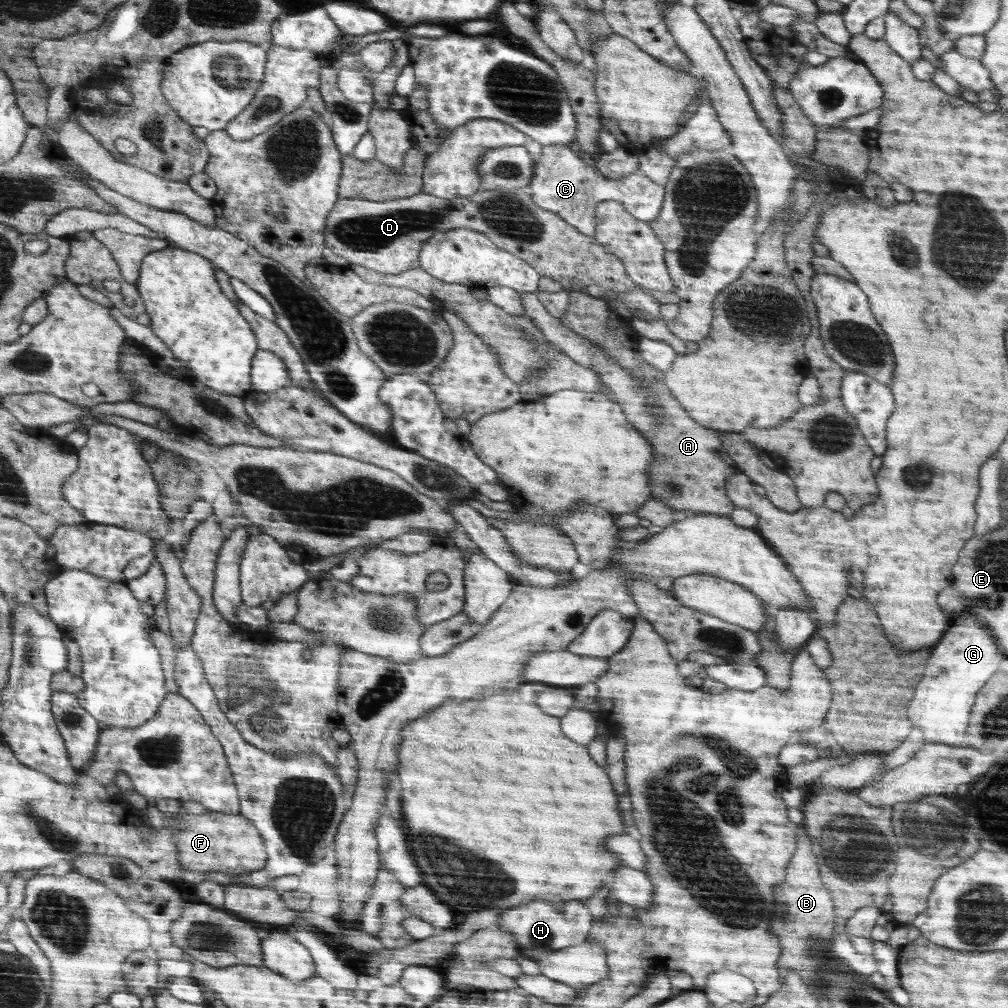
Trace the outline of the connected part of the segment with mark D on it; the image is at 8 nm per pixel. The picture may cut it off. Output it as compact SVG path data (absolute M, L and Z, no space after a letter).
M492 189L474 192L468 197L438 198L420 192L414 196L374 202L365 198L340 199L328 214L326 230L326 250L346 258L351 266L366 267L376 272L397 275L419 266L419 252L423 243L430 240L436 232L469 228L480 231L504 250L511 251L524 262L531 264L540 274L556 279L564 286L564 291L580 292L593 297L617 296L630 291L644 291L652 295L661 304L678 304L681 298L675 293L664 294L656 290L646 290L636 286L627 273L624 263L615 254L600 244L593 236L585 235L571 223L560 218L551 210L544 210L532 200L532 195L523 189Z

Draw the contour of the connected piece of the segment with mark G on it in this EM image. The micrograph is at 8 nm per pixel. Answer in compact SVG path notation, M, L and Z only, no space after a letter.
M974 616L960 618L932 647L930 656L927 658L927 669L915 688L916 692L912 698L914 702L908 706L908 718L912 720L914 726L921 728L921 734L928 743L944 742L944 744L958 746L962 742L976 692L984 686L984 682L988 682L988 678L992 678L992 674L996 674L996 668L1004 660L1004 654L1002 654L1001 648L996 646L997 642L994 640L994 636L978 620L980 619L974 618Z

